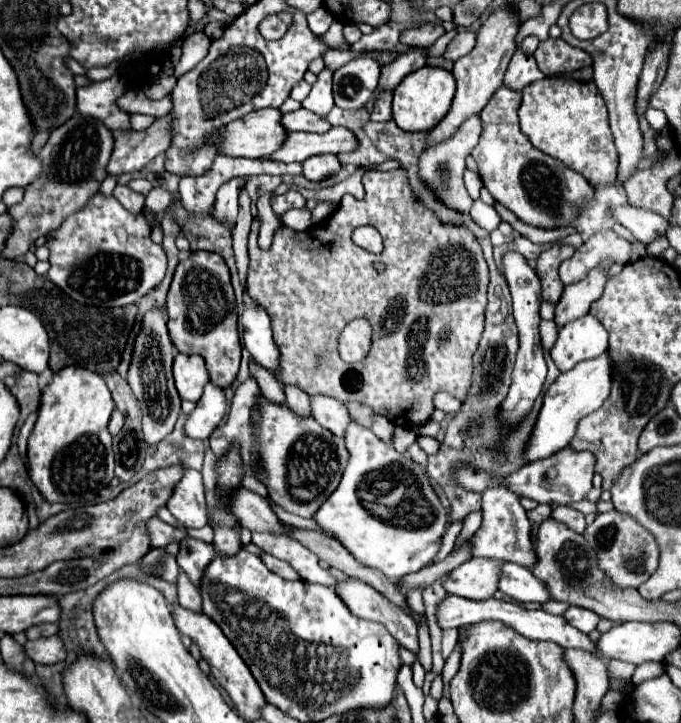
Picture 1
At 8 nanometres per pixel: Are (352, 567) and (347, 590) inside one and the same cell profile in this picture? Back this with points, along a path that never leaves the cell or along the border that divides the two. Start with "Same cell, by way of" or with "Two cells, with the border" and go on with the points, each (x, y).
Two cells, with the border (349, 577), (356, 577), (372, 585), (379, 593), (387, 597), (389, 601), (399, 605), (399, 607), (402, 607), (407, 613), (411, 614)

